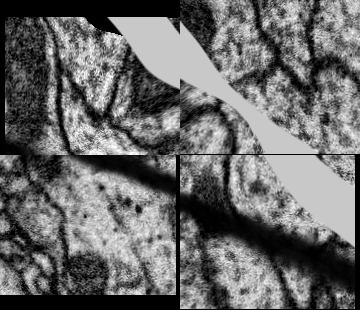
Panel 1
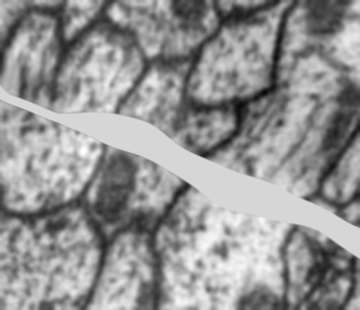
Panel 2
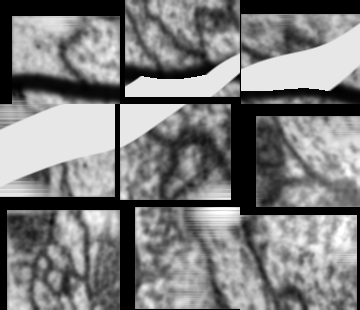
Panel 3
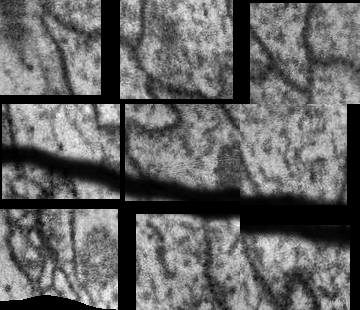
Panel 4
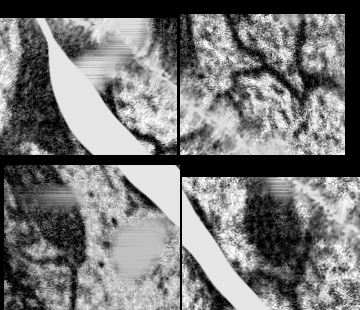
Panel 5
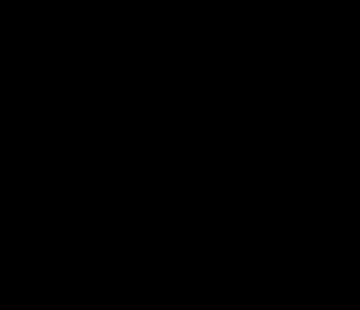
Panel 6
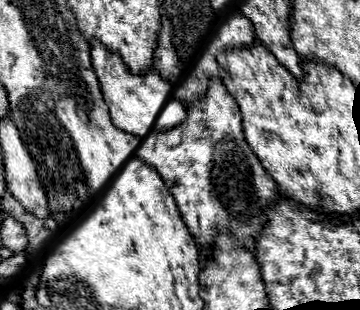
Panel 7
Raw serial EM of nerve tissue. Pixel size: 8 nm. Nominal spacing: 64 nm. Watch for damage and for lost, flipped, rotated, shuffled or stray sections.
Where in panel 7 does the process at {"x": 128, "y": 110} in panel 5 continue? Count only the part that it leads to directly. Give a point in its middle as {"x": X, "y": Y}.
{"x": 145, "y": 106}

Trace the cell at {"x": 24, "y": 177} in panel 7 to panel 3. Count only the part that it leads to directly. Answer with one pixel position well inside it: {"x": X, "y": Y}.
{"x": 65, "y": 229}

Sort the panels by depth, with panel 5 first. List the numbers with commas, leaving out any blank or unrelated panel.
5, 7, 1, 2, 4, 3

